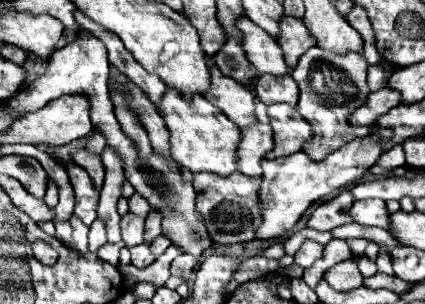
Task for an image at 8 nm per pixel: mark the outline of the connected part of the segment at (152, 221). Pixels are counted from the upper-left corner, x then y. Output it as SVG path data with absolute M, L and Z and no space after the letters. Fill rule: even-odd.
M149 212L147 222L145 222L145 244L149 244L159 234L161 234L161 214L159 212Z

